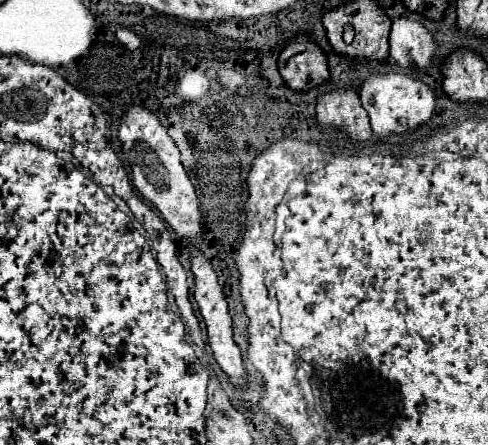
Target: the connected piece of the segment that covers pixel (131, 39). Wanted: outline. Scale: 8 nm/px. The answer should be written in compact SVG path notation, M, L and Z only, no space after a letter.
M117 29L117 31L115 31L115 37L117 37L119 43L123 43L129 51L135 51L135 49L141 45L139 37L137 37L131 29Z

